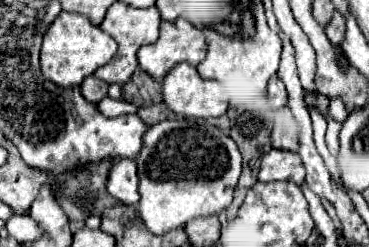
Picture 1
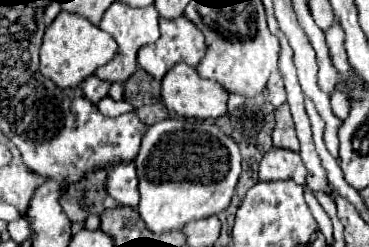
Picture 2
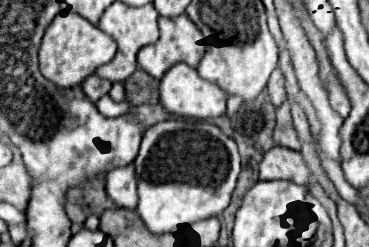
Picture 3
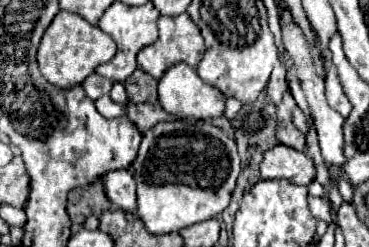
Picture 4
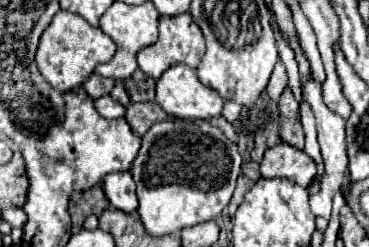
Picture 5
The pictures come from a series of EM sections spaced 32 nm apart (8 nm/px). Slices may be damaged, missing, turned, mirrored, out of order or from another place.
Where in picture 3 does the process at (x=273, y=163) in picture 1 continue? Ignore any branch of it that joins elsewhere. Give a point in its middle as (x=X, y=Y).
(x=279, y=163)

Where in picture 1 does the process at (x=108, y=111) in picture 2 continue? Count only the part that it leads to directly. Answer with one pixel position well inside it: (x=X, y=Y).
(x=110, y=109)

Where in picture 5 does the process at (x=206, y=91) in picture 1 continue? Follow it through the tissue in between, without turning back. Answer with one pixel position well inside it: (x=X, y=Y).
(x=180, y=92)

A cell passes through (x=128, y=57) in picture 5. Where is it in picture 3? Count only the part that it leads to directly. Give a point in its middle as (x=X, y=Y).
(x=131, y=28)

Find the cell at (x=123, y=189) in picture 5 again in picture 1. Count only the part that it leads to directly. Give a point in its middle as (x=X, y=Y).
(x=123, y=180)

